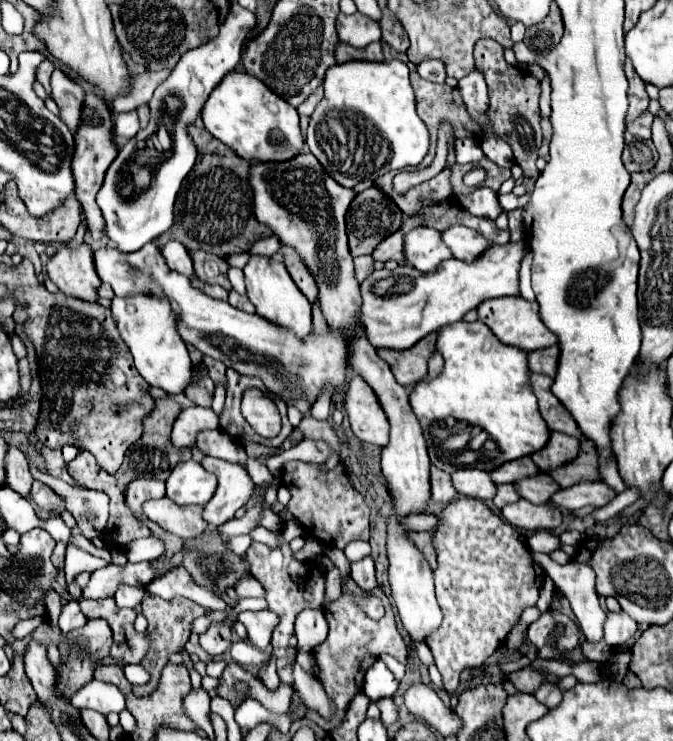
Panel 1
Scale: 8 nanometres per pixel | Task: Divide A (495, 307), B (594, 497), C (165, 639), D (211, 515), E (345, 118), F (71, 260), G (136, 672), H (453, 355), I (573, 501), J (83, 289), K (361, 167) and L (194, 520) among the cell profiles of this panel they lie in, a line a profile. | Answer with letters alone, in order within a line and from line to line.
A
B I
C
D
E K
F J
G
H
L

